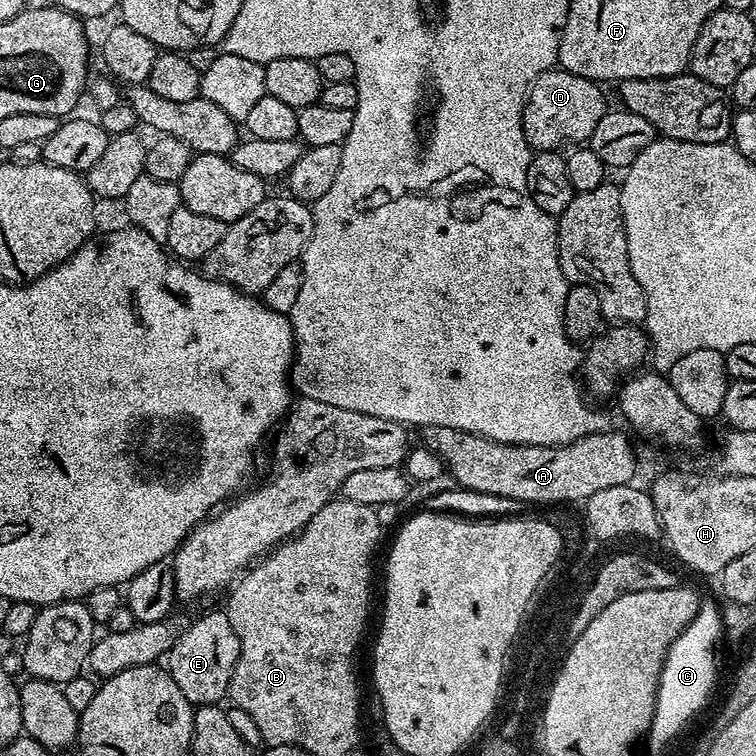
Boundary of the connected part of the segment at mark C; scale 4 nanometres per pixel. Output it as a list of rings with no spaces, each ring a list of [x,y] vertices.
[[[708,596],[703,597],[698,614],[691,620],[690,626],[684,628],[668,648],[663,670],[660,671],[652,724],[646,733],[646,748],[654,748],[656,752],[676,732],[682,720],[686,720],[694,708],[702,704],[702,700],[711,698],[716,680],[716,644],[723,634],[719,604]]]

